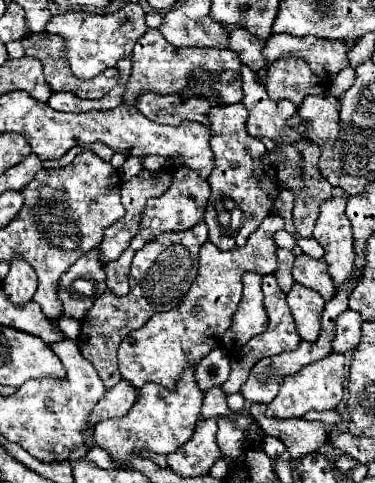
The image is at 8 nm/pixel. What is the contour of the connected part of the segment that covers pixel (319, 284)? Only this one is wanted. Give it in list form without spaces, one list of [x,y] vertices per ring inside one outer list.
[[[299,256],[293,264],[295,282],[319,292],[325,300],[331,300],[335,294],[335,286],[331,276],[327,274],[327,266],[323,260],[313,260],[309,256]]]

